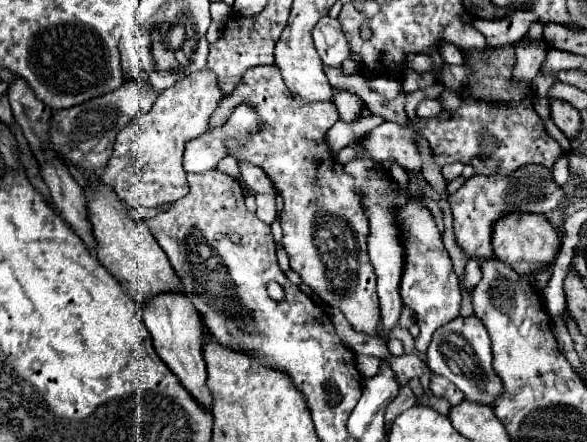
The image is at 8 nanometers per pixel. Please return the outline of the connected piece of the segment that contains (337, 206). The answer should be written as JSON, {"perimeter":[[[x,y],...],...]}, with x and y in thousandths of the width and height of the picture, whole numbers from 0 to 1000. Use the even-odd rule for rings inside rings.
{"perimeter":[[[468,145],[462,149],[441,149],[428,154],[414,167],[414,181],[400,195],[400,208],[390,217],[380,217],[373,226],[373,244],[359,258],[356,294],[380,285],[394,253],[407,235],[424,235],[434,244],[445,290],[428,303],[414,326],[407,317],[387,317],[387,344],[390,353],[400,353],[404,362],[424,362],[434,376],[448,380],[451,394],[468,416],[472,434],[482,448],[482,480],[479,480],[479,516],[482,516],[482,557],[492,575],[496,606],[513,620],[516,638],[537,656],[537,665],[560,692],[578,692],[578,701],[588,710],[588,719],[601,733],[608,751],[639,756],[642,729],[646,729],[646,679],[639,656],[639,611],[632,606],[632,588],[625,579],[625,529],[629,507],[618,484],[618,471],[612,462],[612,448],[601,430],[601,403],[591,394],[574,394],[567,385],[567,344],[560,339],[554,321],[554,299],[578,271],[574,244],[567,231],[537,231],[537,235],[503,235],[492,199],[482,186],[482,172]]]}

